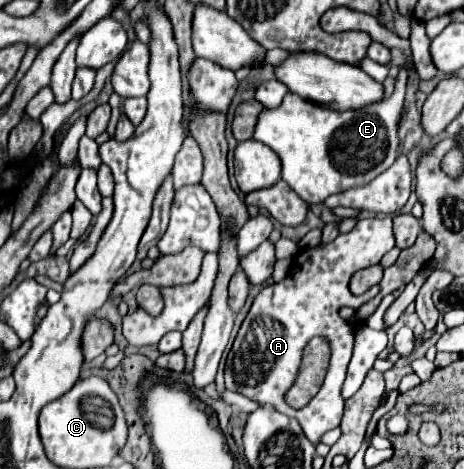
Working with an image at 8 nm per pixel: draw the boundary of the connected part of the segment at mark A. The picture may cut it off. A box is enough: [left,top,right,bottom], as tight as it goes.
[225,218,395,444]

